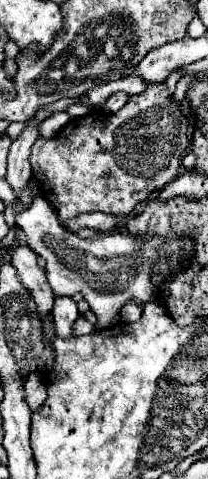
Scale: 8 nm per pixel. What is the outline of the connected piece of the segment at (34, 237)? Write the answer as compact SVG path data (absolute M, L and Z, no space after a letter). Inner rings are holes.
M34 197L34 209L24 209L16 215L16 225L22 227L22 231L28 237L28 245L34 249L36 255L46 259L46 277L50 283L50 289L54 297L64 297L72 293L82 293L88 301L90 309L98 315L98 327L104 329L112 323L112 319L118 319L118 313L122 305L128 299L138 301L152 301L154 299L154 287L150 285L150 273L162 273L168 275L178 265L184 265L190 255L190 241L174 241L164 243L162 249L170 257L170 261L162 261L158 251L158 239L150 241L150 249L138 249L136 237L108 233L94 239L80 239L72 231L64 231L58 225L58 215L54 213L54 207L42 197ZM66 233L66 241L64 241Z

